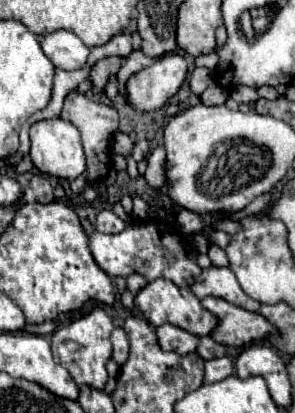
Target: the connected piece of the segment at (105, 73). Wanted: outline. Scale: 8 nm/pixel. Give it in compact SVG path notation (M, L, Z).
M114 55L114 57L104 57L100 61L96 61L90 69L90 75L88 75L88 81L92 83L92 89L94 91L104 91L110 77L118 73L118 69L124 65L126 57L120 57L120 55Z

